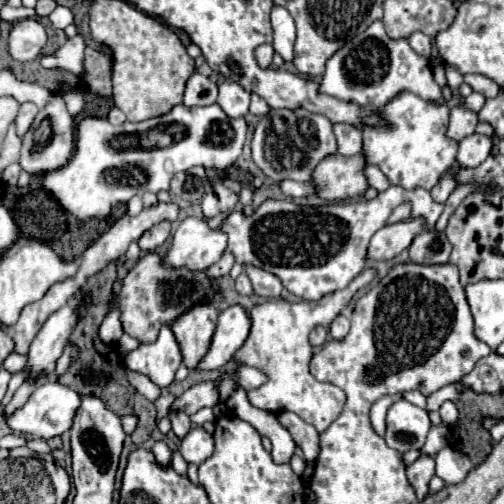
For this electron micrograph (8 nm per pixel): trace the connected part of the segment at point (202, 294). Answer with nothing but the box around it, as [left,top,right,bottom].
[118,252,218,342]

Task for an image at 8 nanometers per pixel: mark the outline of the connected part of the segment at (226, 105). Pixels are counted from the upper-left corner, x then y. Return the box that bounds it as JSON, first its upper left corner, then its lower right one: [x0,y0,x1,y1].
[218,80,250,118]

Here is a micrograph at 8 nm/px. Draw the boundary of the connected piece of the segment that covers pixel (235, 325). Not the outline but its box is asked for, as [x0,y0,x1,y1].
[200,304,250,370]

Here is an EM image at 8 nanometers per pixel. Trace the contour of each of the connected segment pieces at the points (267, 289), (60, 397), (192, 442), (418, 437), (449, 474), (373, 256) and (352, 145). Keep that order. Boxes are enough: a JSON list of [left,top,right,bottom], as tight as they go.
[[244,266,282,298],[6,382,80,440],[178,428,214,464],[384,400,428,452],[436,448,472,484],[368,218,424,260],[334,124,362,156]]

